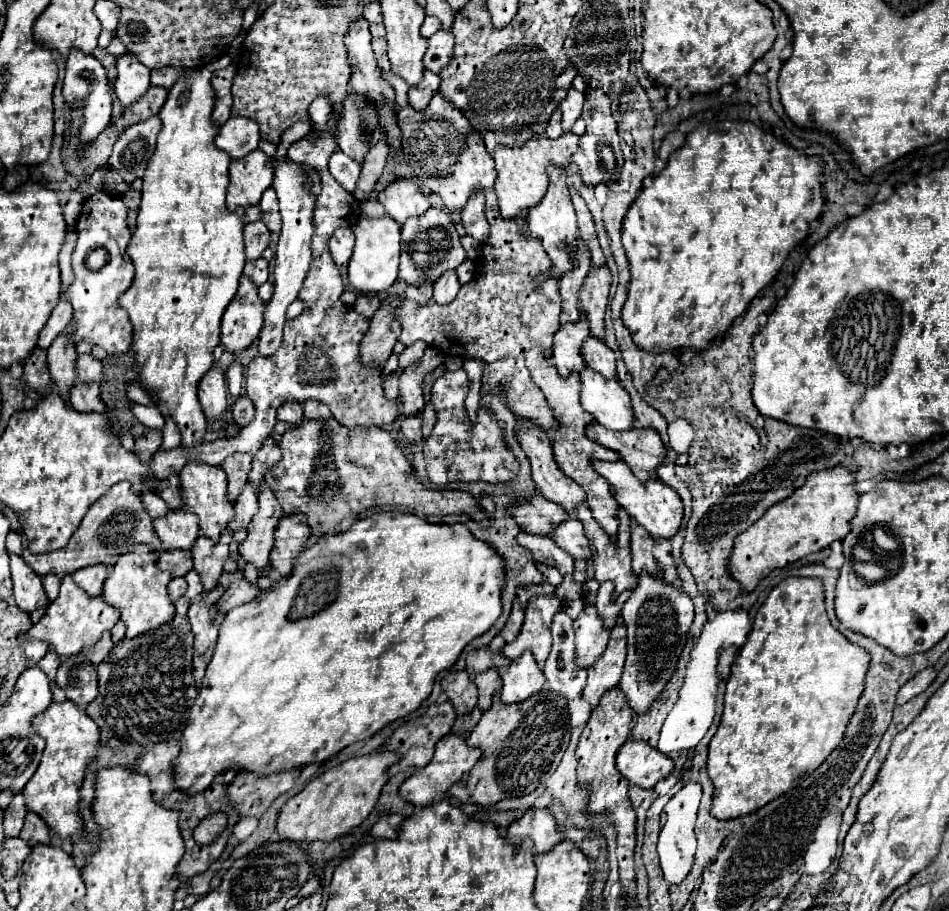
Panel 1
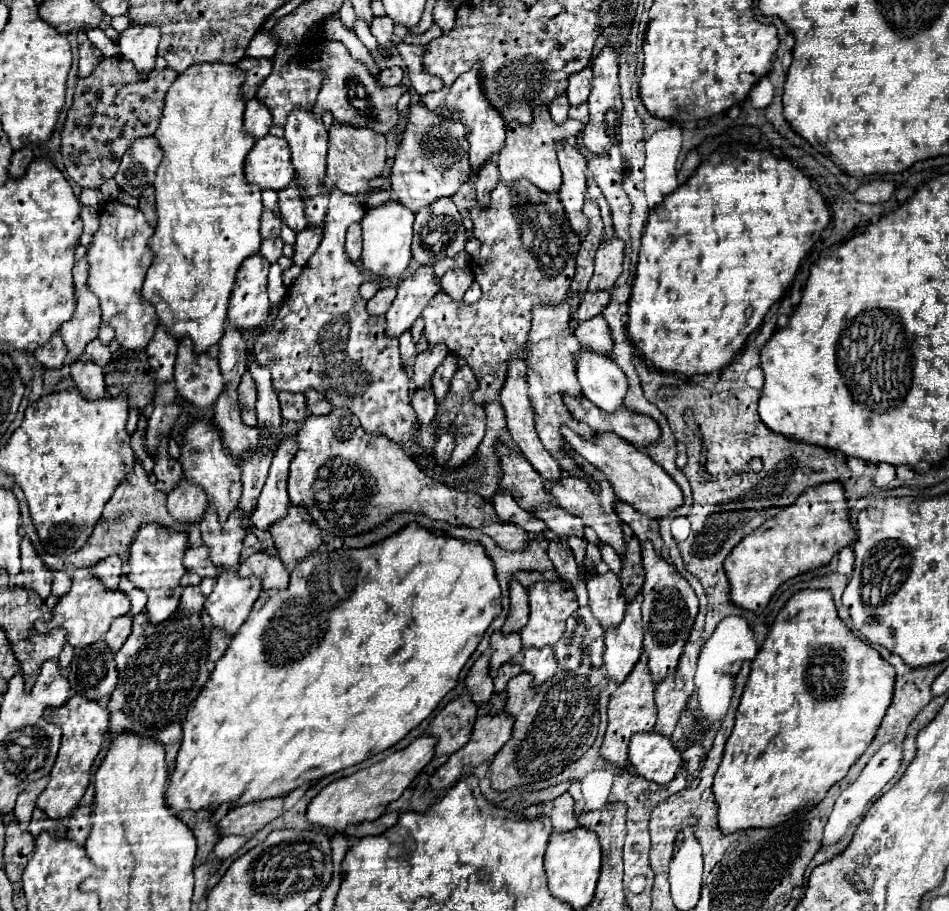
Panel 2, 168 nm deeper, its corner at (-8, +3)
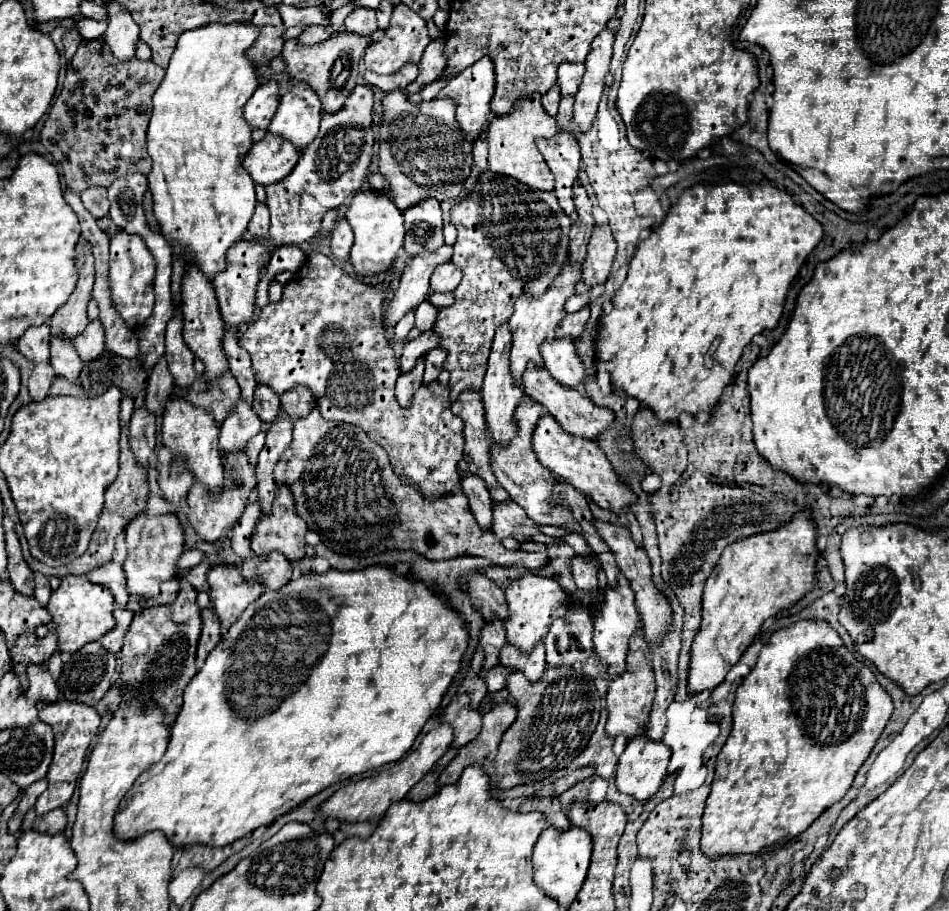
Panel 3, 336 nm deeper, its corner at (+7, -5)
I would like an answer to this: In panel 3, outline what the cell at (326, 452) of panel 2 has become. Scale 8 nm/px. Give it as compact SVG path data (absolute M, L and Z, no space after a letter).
M313 409L305 419L295 421L291 447L281 455L275 467L277 487L287 485L295 497L295 509L301 519L307 521L307 527L321 535L321 541L335 553L353 555L353 557L369 557L381 553L385 549L413 549L429 559L451 559L453 555L481 555L497 565L519 565L529 569L539 569L547 563L543 553L527 553L523 549L507 551L491 531L479 529L471 509L467 495L463 491L449 493L441 499L425 501L425 497L399 481L389 465L389 457L385 449L373 443L365 431L349 423L325 421L319 409Z

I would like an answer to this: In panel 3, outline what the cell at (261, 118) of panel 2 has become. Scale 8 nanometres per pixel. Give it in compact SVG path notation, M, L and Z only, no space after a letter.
M277 83L261 85L243 109L243 119L249 123L251 129L267 129L271 117L275 115L279 105L279 89Z

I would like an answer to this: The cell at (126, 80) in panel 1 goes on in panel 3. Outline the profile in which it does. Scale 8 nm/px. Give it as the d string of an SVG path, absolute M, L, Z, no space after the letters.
M109 3L107 11L109 11L109 21L107 21L109 27L103 35L103 41L111 47L117 59L129 61L135 57L135 51L137 51L139 27L129 15L129 11L125 11L125 7Z

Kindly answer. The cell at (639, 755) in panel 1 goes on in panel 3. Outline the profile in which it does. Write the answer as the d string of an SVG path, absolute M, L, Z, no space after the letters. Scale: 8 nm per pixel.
M645 735L633 737L617 763L617 789L641 801L651 799L667 775L669 757L671 751L663 743L651 741Z

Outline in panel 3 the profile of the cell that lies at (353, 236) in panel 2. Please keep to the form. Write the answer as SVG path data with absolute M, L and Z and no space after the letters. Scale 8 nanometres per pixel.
M341 219L331 233L331 251L337 259L345 261L349 257L351 245L353 245L353 231L351 231L349 223L345 219Z

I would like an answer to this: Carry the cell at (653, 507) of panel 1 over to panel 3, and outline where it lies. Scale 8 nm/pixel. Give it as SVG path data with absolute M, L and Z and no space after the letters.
M543 415L537 421L533 433L533 449L547 469L551 469L557 477L565 479L569 485L577 487L581 493L589 495L599 507L611 513L625 511L629 505L633 505L633 499L637 499L637 495L631 491L627 483L623 483L613 465L609 465L607 455L601 451L601 447L597 447L595 441L569 435L551 415Z

